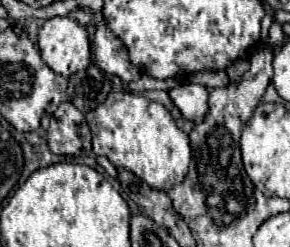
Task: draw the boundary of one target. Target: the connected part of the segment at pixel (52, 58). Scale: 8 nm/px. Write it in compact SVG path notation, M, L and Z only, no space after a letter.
M68 16L46 20L38 34L38 46L42 60L64 78L88 68L92 60L86 28Z

